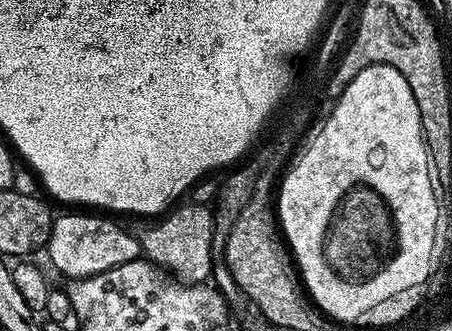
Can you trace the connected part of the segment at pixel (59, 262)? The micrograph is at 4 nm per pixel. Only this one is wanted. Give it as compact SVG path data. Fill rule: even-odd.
M92 214L96 216L60 216L57 215L52 221L52 230L50 238L46 245L48 260L61 272L68 276L71 281L80 280L84 276L93 276L102 274L102 270L114 270L114 266L122 266L131 260L139 260L142 256L142 244L139 239L136 240L120 224L115 224L112 220L107 220L107 215Z

